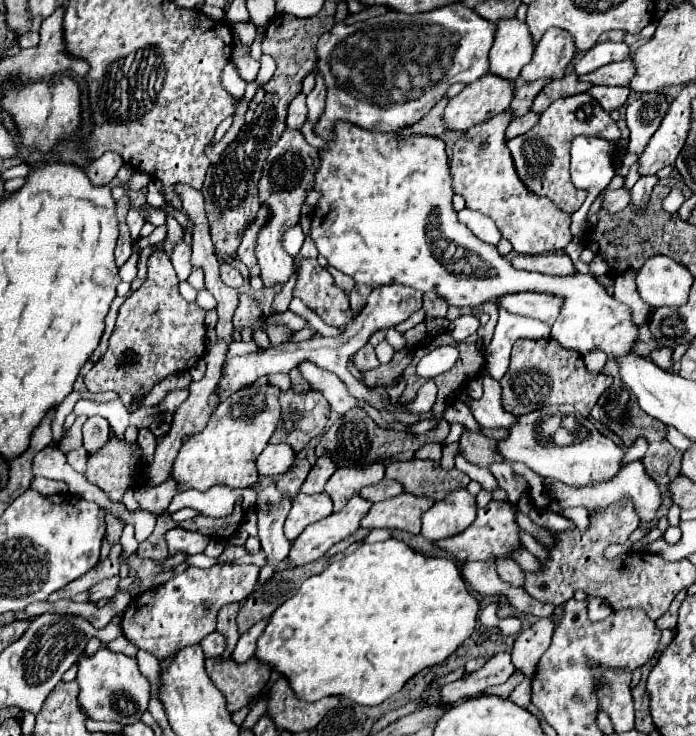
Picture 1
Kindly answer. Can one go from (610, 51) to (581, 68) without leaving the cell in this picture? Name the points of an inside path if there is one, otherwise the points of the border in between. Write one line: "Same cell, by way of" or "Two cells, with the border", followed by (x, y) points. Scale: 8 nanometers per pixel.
Same cell, by way of (597, 62)

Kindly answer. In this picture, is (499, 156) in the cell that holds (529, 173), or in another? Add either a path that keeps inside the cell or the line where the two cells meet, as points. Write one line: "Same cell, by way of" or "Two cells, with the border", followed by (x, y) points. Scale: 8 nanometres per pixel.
Two cells, with the border (507, 140), (507, 146), (512, 154), (515, 170), (518, 172), (519, 178), (536, 195), (551, 199), (554, 205)

